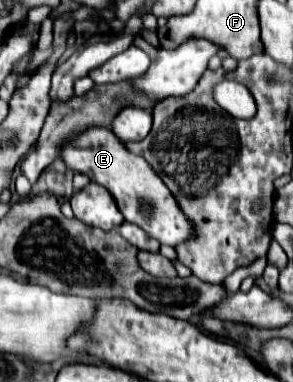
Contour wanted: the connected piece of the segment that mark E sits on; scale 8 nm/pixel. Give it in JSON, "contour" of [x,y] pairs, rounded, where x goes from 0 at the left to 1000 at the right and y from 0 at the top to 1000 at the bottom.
{"contour":[[[317,332],[276,348],[276,359],[263,353],[242,380],[215,385],[208,411],[256,453],[290,453],[311,474],[352,484],[386,510],[427,579],[474,589],[495,610],[509,610],[509,620],[536,626],[543,636],[604,647],[645,620],[666,620],[659,579],[631,568],[604,521],[590,516],[590,505],[577,505],[536,448],[481,406],[433,395],[379,338]]]}

